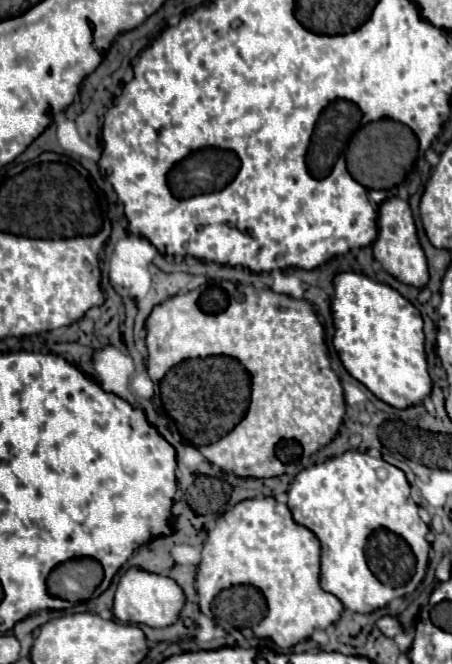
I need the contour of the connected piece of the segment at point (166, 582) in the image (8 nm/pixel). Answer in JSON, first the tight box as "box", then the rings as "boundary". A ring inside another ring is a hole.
{"box":[114,569,186,627],"boundary":[[[130,569],[122,575],[116,597],[114,597],[114,615],[122,623],[144,623],[148,627],[170,627],[176,623],[182,607],[186,603],[186,595],[182,587],[164,575],[146,573],[142,569]]]}

